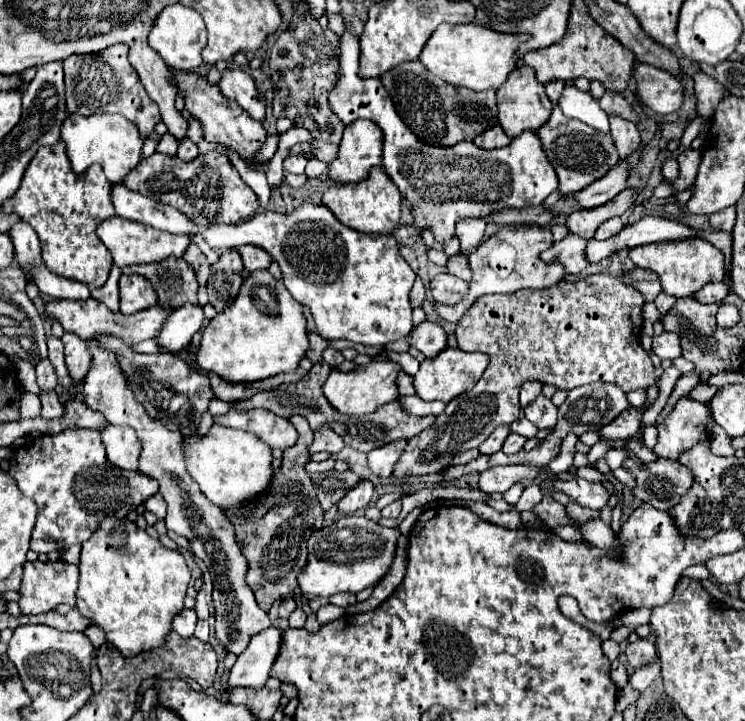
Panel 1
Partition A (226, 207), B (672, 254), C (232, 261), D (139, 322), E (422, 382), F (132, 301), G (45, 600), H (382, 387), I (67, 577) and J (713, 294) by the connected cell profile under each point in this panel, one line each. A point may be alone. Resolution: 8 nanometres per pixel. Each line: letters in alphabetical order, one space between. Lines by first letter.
A
B
C
D
E
F
G I
H
J

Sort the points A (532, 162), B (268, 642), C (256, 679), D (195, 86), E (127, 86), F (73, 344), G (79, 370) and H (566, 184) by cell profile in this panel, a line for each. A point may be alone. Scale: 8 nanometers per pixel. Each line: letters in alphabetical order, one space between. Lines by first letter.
A
B C
D
E
F G
H

